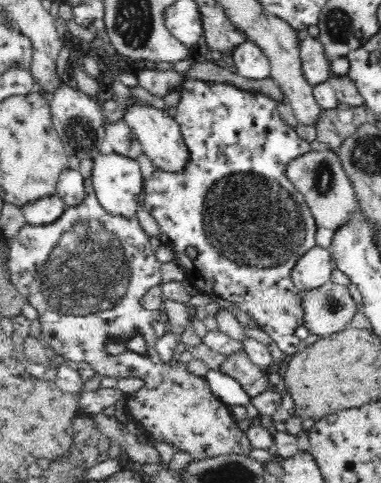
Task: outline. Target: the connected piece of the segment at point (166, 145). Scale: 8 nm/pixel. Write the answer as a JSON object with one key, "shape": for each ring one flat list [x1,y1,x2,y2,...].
{"shape":[[136,99,123,109,122,122,130,126,132,136,140,142,142,151,150,157,153,164,164,171,180,171,188,163,188,146,184,144,180,131,180,124,166,110,162,110,151,104,142,104]]}

